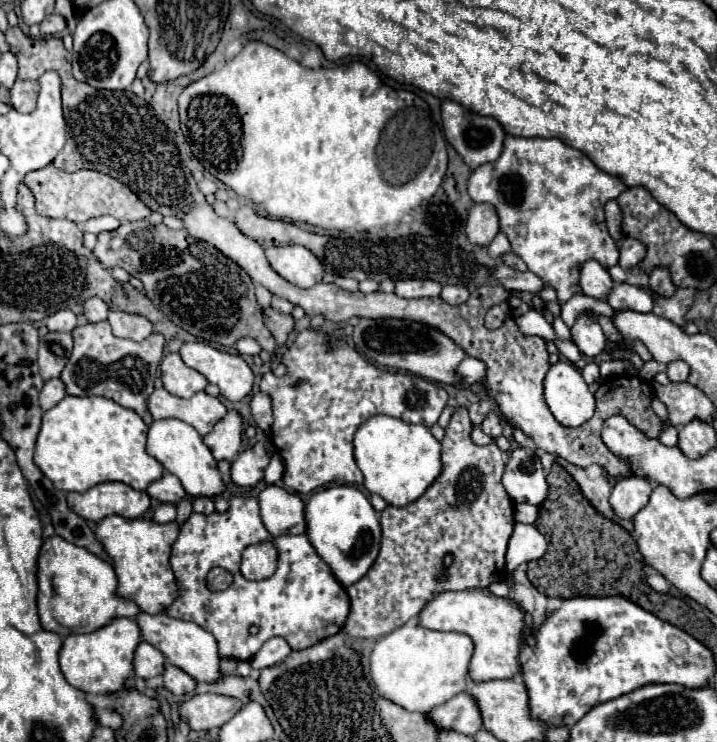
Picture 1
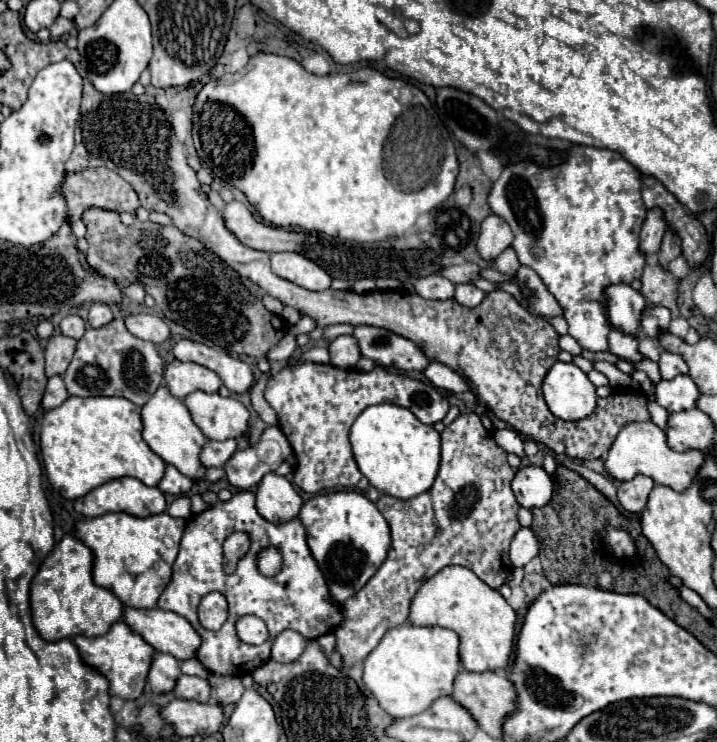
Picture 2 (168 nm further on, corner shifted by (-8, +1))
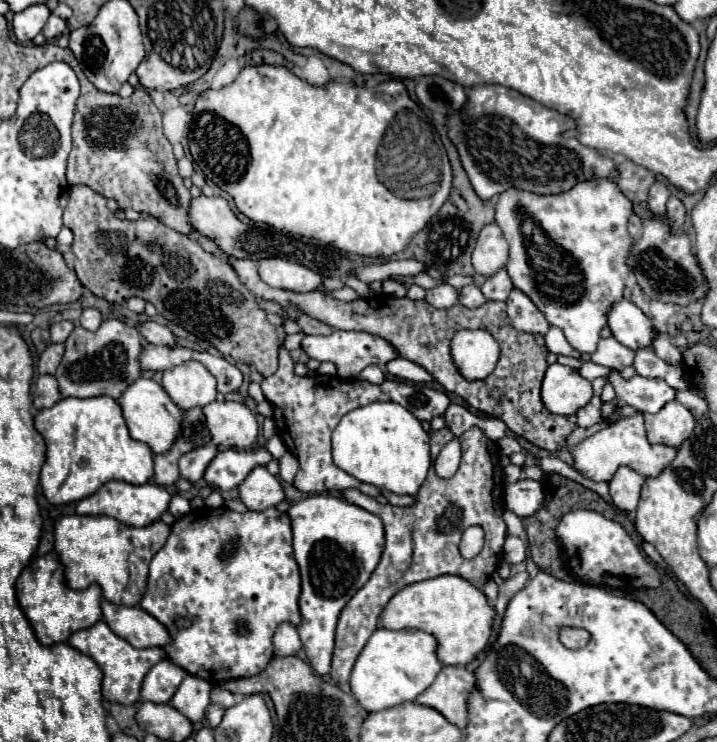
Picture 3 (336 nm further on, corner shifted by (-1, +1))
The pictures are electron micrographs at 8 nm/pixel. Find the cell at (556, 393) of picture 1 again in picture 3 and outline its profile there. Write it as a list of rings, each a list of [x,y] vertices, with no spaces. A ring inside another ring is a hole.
[[[558,362],[548,366],[542,382],[542,402],[552,414],[576,414],[590,402],[590,398],[592,386],[578,374],[578,370]]]

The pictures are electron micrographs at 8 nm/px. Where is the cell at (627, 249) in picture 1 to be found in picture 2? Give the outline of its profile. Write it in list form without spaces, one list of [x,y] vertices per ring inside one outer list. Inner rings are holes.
[[[661,208],[647,210],[647,218],[645,218],[643,230],[641,230],[641,252],[643,254],[659,252],[659,246],[661,246],[665,230],[667,230],[667,224],[663,220]]]

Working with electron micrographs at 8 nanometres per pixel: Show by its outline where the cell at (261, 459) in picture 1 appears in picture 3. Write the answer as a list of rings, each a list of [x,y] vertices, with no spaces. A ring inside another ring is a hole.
[[[258,446],[252,450],[220,450],[208,464],[204,480],[208,484],[214,484],[218,490],[232,490],[238,488],[256,466],[266,466],[270,460],[272,454],[266,446]]]

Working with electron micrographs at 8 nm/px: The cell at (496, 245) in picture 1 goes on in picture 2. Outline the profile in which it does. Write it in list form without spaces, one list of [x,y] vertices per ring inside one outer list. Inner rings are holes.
[[[507,248],[507,250],[495,260],[495,266],[497,266],[499,272],[503,272],[503,274],[507,274],[507,276],[515,276],[521,264],[519,264],[519,260],[517,260],[515,250],[513,250],[513,248]]]

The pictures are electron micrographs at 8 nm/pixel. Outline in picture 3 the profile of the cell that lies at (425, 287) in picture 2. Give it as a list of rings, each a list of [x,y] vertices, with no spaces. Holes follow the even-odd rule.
[[[442,284],[438,288],[430,288],[426,290],[426,298],[428,304],[432,304],[434,308],[450,308],[454,304],[458,304],[458,290],[452,288],[450,284]]]

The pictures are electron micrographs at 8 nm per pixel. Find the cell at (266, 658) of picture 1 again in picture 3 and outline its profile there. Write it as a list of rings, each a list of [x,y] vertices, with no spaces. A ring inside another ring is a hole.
[[[280,624],[274,634],[274,656],[292,656],[302,648],[298,630],[292,624]]]

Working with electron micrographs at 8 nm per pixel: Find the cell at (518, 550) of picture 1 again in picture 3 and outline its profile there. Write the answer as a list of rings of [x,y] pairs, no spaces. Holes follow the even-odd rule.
[[[508,536],[504,544],[504,560],[508,564],[518,564],[524,562],[526,558],[526,544],[518,536]]]

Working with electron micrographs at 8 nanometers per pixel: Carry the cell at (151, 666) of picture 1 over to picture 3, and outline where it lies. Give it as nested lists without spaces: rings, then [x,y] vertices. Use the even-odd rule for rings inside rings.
[[[162,660],[150,668],[142,682],[142,698],[150,702],[168,702],[176,692],[178,684],[186,676],[186,670],[172,664],[170,660]]]

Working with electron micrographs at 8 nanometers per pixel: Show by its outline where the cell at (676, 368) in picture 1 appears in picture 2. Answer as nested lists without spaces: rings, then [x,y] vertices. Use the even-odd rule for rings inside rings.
[[[665,350],[661,352],[661,358],[657,364],[659,364],[659,372],[661,372],[663,380],[671,380],[679,374],[687,374],[687,370],[689,370],[681,356],[677,356],[673,352],[665,352]]]

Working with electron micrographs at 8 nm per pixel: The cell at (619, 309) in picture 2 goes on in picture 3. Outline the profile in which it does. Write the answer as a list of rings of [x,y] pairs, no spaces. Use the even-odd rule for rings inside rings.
[[[622,298],[618,304],[612,306],[608,314],[608,328],[612,330],[612,336],[634,350],[648,348],[650,336],[654,336],[656,328],[648,320],[648,316],[632,302]]]

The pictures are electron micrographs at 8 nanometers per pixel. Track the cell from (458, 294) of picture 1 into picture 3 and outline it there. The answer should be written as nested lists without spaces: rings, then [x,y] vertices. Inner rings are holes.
[[[464,286],[464,288],[460,288],[458,300],[460,300],[466,308],[478,308],[478,306],[482,306],[482,304],[486,302],[486,298],[484,298],[484,294],[480,292],[478,286]]]

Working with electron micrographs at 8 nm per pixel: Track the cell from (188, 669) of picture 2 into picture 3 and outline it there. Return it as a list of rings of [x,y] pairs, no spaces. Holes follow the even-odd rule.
[[[104,620],[96,622],[94,626],[86,628],[86,630],[80,630],[80,632],[74,632],[68,640],[70,646],[74,646],[76,650],[80,650],[82,654],[90,656],[98,668],[102,670],[104,674],[104,680],[102,680],[102,696],[110,702],[118,702],[118,704],[134,704],[138,702],[140,698],[140,686],[142,686],[142,680],[146,676],[146,672],[160,660],[168,658],[166,652],[162,648],[134,648],[130,646],[124,638],[116,636],[108,624]]]

